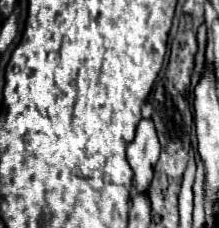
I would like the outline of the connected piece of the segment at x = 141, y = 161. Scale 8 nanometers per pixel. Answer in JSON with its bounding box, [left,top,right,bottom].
[127,119,159,193]

